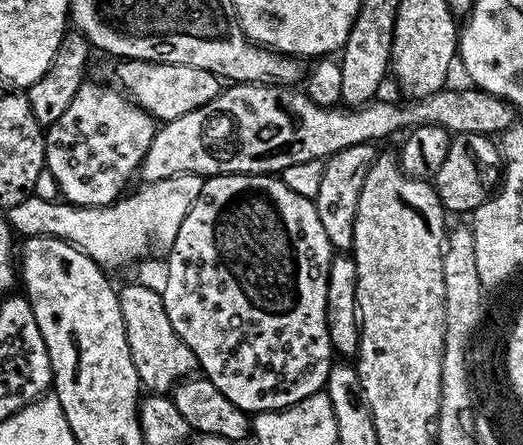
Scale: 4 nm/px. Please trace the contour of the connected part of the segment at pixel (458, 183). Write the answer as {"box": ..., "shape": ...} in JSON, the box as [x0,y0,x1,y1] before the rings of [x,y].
{"box":[433,132,504,214],"shape":[[[461,132],[452,135],[449,154],[445,154],[445,162],[441,162],[441,170],[437,170],[433,183],[448,213],[471,214],[500,187],[504,171],[500,145],[492,137]]]}

